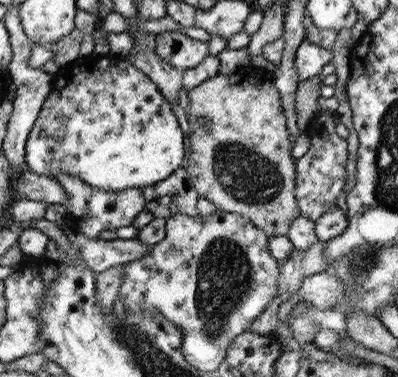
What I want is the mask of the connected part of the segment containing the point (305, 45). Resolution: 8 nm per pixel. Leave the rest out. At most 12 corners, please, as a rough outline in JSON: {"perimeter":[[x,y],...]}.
{"perimeter":[[304,37],[297,46],[297,81],[309,80],[330,63],[332,50]]}

